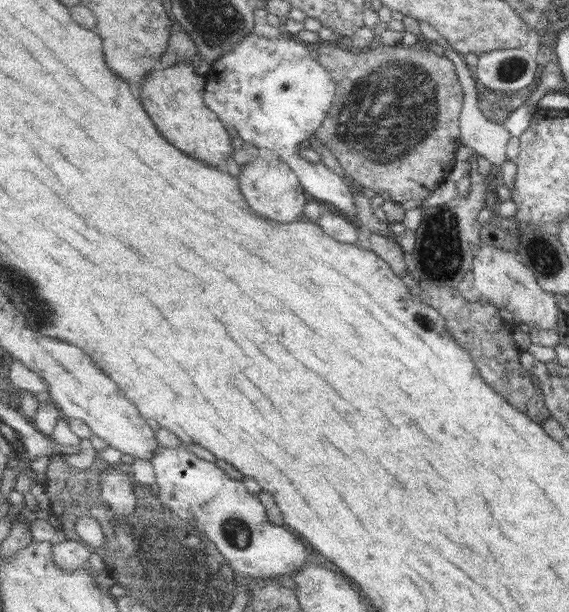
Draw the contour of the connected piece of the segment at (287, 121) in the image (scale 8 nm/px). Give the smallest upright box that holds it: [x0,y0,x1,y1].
[205,31,360,222]

